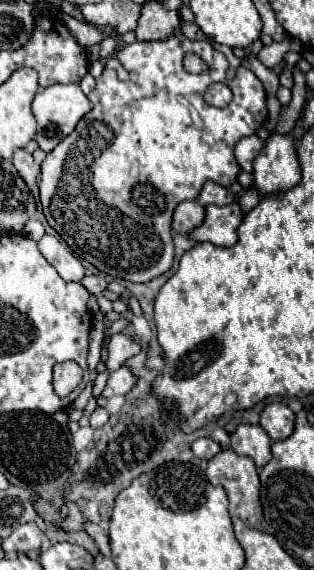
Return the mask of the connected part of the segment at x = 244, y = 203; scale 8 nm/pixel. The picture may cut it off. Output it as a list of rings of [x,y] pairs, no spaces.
[[[247,190],[245,192],[245,196],[241,196],[239,198],[239,204],[241,204],[241,210],[243,210],[243,214],[247,214],[251,208],[255,208],[255,204],[259,204],[259,194],[255,192],[255,190]]]

